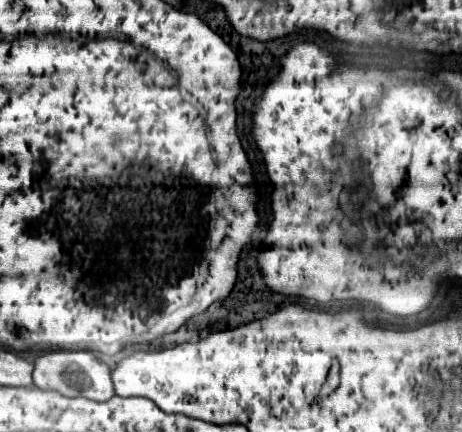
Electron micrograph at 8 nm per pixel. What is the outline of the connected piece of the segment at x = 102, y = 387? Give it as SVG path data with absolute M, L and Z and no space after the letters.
M54 351L38 357L34 367L34 385L40 389L52 389L66 397L86 397L92 401L108 401L114 397L110 367L98 361L90 351Z

